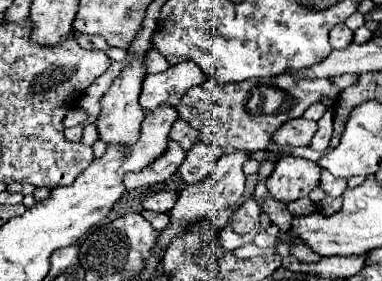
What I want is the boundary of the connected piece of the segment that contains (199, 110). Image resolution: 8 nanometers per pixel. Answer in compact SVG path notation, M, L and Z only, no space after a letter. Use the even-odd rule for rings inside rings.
M280 74L264 80L244 80L218 84L206 78L204 84L188 90L180 104L176 106L180 118L200 132L200 140L232 152L236 148L244 150L266 150L268 140L274 130L280 128L290 118L300 118L304 110L322 98L330 98L332 104L338 100L340 90L330 78L302 78L294 74Z

